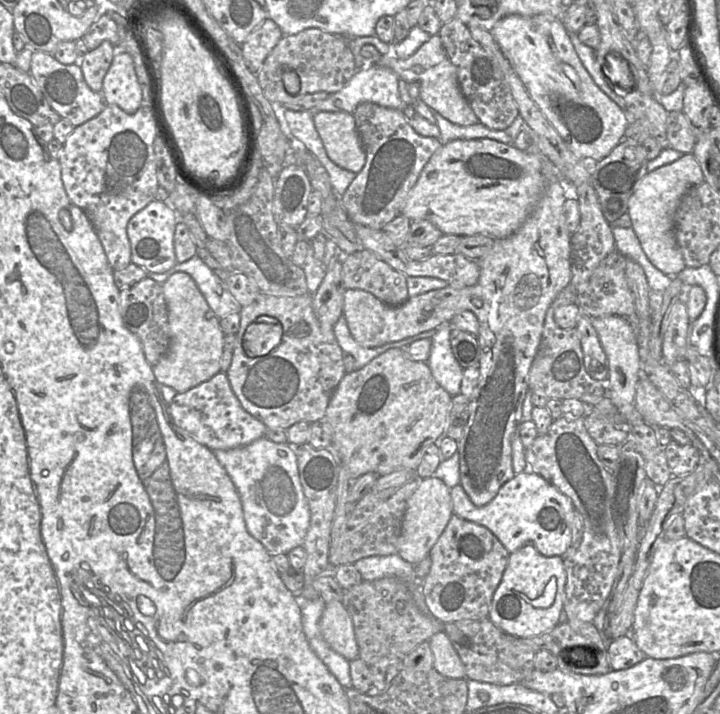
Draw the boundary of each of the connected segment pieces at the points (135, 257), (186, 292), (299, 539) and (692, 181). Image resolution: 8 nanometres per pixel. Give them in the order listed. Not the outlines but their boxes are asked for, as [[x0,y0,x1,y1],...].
[[127,200,178,273],[153,272,223,393],[212,437,310,556],[627,153,702,278]]

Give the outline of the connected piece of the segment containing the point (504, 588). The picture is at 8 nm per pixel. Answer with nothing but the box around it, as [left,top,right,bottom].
[488,544,565,638]

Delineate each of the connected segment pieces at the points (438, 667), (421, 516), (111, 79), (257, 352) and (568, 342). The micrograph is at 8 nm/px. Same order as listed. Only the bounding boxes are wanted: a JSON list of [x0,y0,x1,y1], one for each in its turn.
[[429,631,466,678],[397,476,452,565],[101,53,142,114],[243,320,282,357],[529,283,606,406]]

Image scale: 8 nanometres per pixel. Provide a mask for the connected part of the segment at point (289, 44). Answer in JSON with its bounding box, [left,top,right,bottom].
[256,28,356,105]

